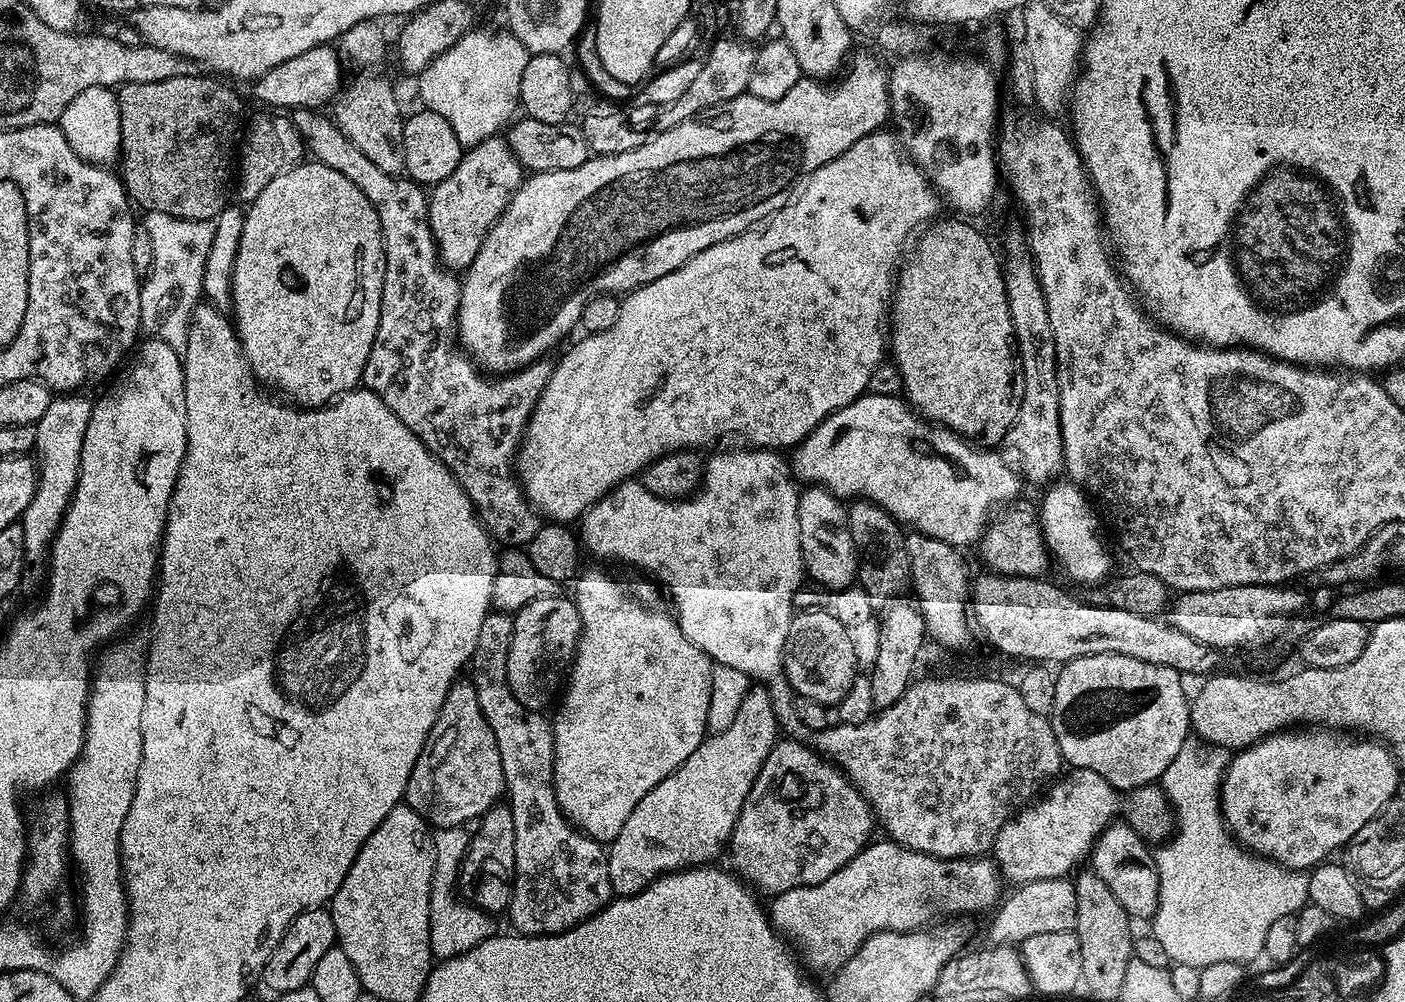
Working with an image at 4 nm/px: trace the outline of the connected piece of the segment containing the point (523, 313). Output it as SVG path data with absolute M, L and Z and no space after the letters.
M858 52L851 57L850 67L847 71L835 82L824 83L816 78L801 78L786 93L786 98L774 102L766 102L762 98L754 98L747 94L738 98L730 98L726 102L716 105L715 108L707 109L702 118L684 120L681 124L670 126L670 130L657 131L656 136L649 135L644 143L638 145L634 150L626 150L613 156L596 154L574 170L531 173L512 196L512 200L494 227L488 231L482 242L482 250L478 250L474 262L470 262L470 266L463 273L460 285L460 309L456 315L459 343L467 349L473 361L485 373L507 374L517 371L548 354L544 352L550 351L572 327L576 328L580 323L583 308L587 306L592 297L605 294L627 294L642 284L649 284L674 270L678 270L678 266L682 266L690 258L694 258L694 254L698 254L723 240L729 240L731 236L739 236L741 232L746 232L749 228L767 221L768 217L774 215L779 208L784 207L789 200L793 199L794 189L801 181L811 176L814 170L818 170L826 162L838 158L838 154L850 150L850 146L854 146L854 142L858 142L858 138L866 138L866 134L883 129L889 123L889 69L886 64L884 68L883 62L878 57L871 56L868 52Z

